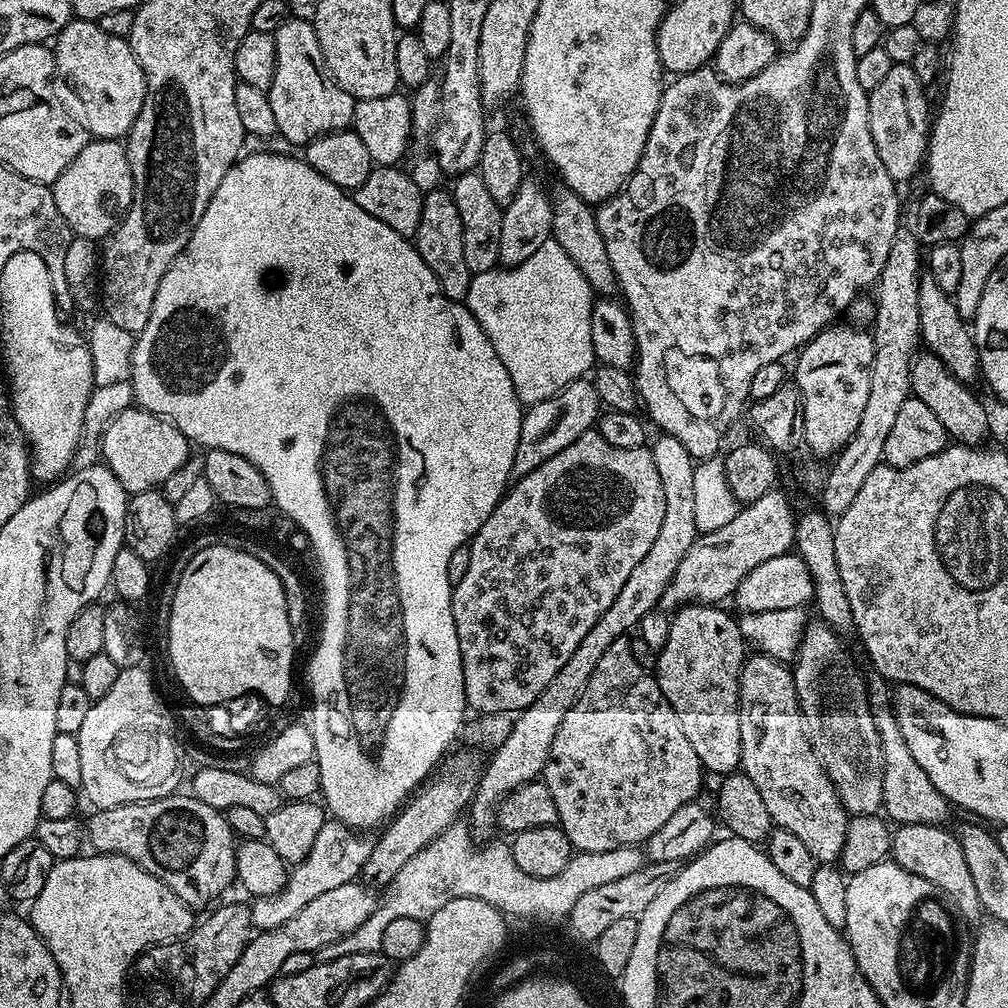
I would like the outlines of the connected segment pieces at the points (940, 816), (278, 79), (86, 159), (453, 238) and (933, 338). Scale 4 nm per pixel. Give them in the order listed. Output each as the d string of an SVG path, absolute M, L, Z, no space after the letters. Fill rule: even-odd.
M871 671L867 675L867 696L878 726L879 741L882 742L883 754L883 802L881 807L885 815L897 825L926 823L943 825L951 810L948 800L930 781L926 770L918 765L914 754L907 747L906 738L902 737L901 727L898 726L896 715L891 710L891 687L889 681L877 672Z
M289 18L278 26L274 33L274 54L276 55L276 69L274 80L268 87L268 101L270 110L274 110L276 131L289 140L294 146L306 146L314 138L325 136L331 132L343 132L352 123L356 101L342 86L332 79L326 71L322 58L322 46L318 46L318 34L314 30L311 19L295 20Z
M89 139L88 144L82 146L78 158L62 170L50 187L54 202L58 202L58 214L66 218L75 235L95 241L106 238L119 226L132 201L134 182L127 147L120 140Z
M447 187L436 188L433 192L425 191L423 198L421 221L414 237L416 249L422 262L430 266L434 278L438 278L442 294L451 300L463 302L474 274L466 266L466 253L462 250L462 218L458 218L458 206L454 206L454 198Z
M930 274L921 275L918 310L923 347L942 358L946 370L950 370L954 378L958 378L963 384L975 385L975 380L979 381L982 376L976 338L972 335L969 321L964 320L962 314L958 314L955 299L946 290L942 290L942 286L938 286L938 282Z

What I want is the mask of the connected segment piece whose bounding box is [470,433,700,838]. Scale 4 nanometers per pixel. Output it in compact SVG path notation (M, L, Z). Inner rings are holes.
M668 433L658 436L658 440L651 443L650 451L657 467L658 476L662 481L663 497L666 498L666 513L663 514L661 529L650 546L650 551L634 566L633 573L626 578L621 593L614 598L609 610L602 614L598 622L585 638L578 644L578 649L567 659L566 665L554 674L550 686L542 690L540 697L529 708L524 708L512 721L510 734L506 734L506 742L498 746L492 753L492 761L483 765L480 773L480 783L476 786L476 793L472 795L470 805L470 831L473 837L488 836L497 827L496 807L500 799L510 794L518 786L529 784L543 773L550 746L554 746L554 734L558 734L558 726L562 726L562 718L566 718L566 710L574 706L574 702L582 694L586 682L590 682L590 674L594 672L602 655L611 643L618 637L627 635L639 625L642 617L653 612L659 605L662 594L669 586L670 580L678 570L679 563L690 550L697 536L695 521L695 493L694 474L696 462L686 450L686 446Z

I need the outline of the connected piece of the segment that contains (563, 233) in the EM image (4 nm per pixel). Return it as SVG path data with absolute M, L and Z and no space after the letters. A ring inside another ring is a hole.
M565 184L557 185L557 192L551 193L552 198L552 234L551 239L558 242L558 246L562 246L562 250L566 250L566 254L570 254L570 258L574 261L574 266L578 266L578 270L582 270L582 274L586 278L586 282L591 286L593 293L599 294L601 297L608 298L617 291L618 285L616 275L614 274L614 266L610 266L610 258L606 255L606 246L602 242L602 234L598 230L596 222L596 214L593 205L583 200L578 194L574 194L574 190L570 190Z

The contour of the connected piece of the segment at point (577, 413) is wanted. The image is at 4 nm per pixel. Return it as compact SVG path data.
M588 378L570 382L570 386L558 394L531 405L522 418L522 430L518 430L518 450L514 450L512 480L521 480L526 474L538 470L542 462L554 458L558 450L566 450L570 442L577 440L583 432L595 425L601 411L596 385Z

